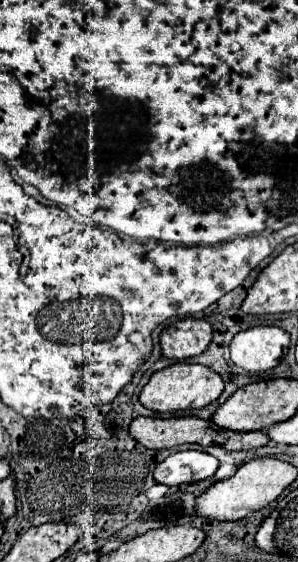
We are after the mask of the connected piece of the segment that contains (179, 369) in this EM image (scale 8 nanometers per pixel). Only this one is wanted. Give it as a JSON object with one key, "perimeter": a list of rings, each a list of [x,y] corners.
{"perimeter":[[[173,364],[167,366],[151,376],[151,380],[141,390],[141,404],[155,412],[175,412],[175,410],[189,410],[189,408],[205,408],[215,402],[223,392],[223,380],[217,372],[201,364]]]}

